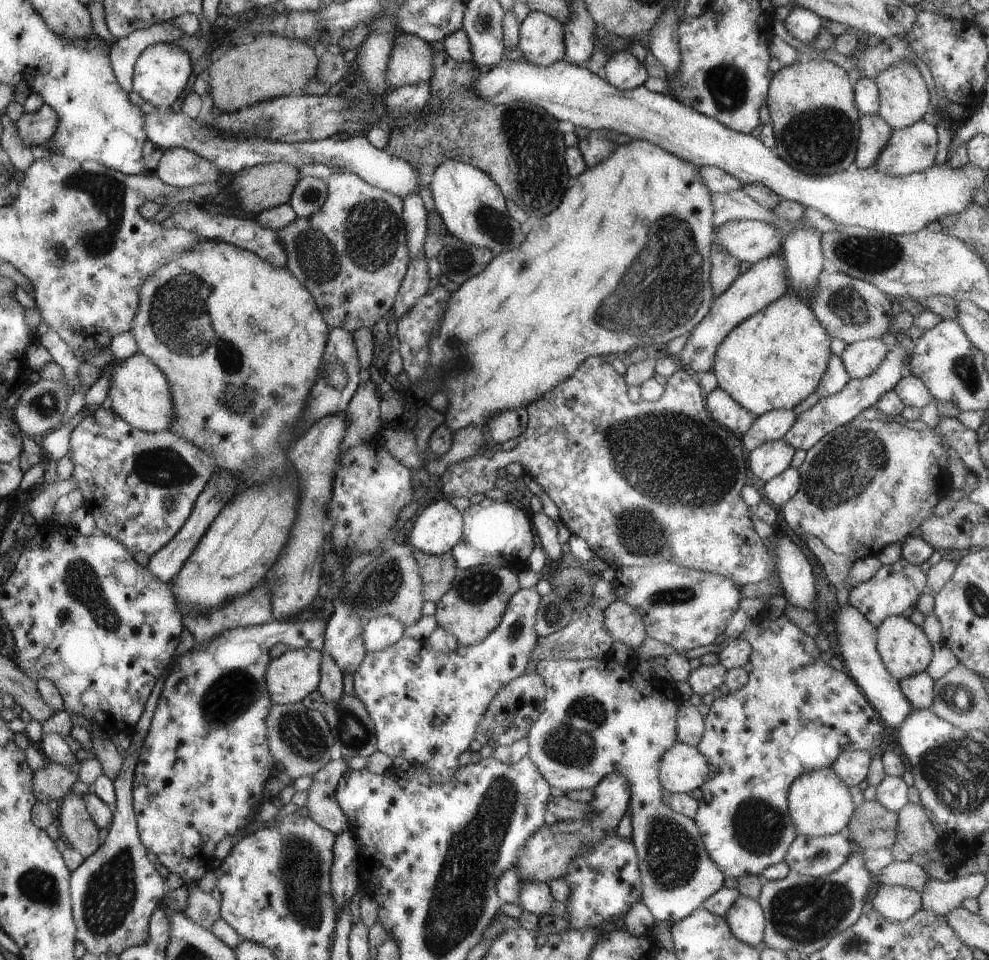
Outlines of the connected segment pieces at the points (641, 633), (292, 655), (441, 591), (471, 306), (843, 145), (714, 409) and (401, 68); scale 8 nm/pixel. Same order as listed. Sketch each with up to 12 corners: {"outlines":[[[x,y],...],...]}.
{"outlines":[[[622,600],[604,610],[604,626],[614,641],[642,646],[644,618]],[[289,648],[269,664],[274,704],[321,682],[322,651]],[[416,550],[424,601],[438,602],[453,586],[452,552]],[[598,129],[452,293],[452,433],[712,310],[701,168]],[[782,67],[765,104],[794,170],[855,162],[862,114],[848,72]],[[720,387],[708,409],[719,425],[738,436],[756,417]],[[398,33],[389,60],[390,86],[428,83],[435,51]]]}

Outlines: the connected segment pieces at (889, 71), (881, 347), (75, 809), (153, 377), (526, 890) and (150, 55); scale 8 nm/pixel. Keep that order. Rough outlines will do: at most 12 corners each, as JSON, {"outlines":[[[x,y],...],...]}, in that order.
{"outlines":[[[916,65],[881,72],[878,114],[894,129],[923,120],[929,90]],[[882,338],[850,343],[839,357],[851,379],[874,374]],[[84,796],[60,804],[66,844],[88,858],[100,850],[100,830]],[[138,352],[116,362],[106,396],[135,429],[177,419],[165,373]],[[522,881],[518,900],[540,918],[556,902],[549,884]],[[176,43],[148,46],[133,90],[167,111],[184,92],[192,59]]]}

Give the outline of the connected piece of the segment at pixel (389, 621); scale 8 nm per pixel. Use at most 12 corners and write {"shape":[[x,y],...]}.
{"shape":[[391,616],[364,626],[365,649],[390,648],[405,628]]}

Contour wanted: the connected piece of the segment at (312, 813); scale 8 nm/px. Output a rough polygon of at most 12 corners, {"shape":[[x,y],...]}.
{"shape":[[343,757],[311,776],[309,817],[337,836],[349,830],[335,799]]}

